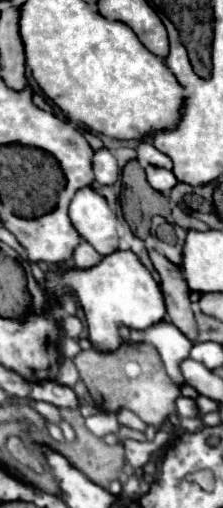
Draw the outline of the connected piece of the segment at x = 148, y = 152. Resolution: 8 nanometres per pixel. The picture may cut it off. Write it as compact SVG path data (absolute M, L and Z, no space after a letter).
M141 141L139 147L137 147L137 159L143 161L143 163L151 163L151 165L157 165L157 167L163 167L163 169L171 169L173 163L171 159L161 153L159 149L155 149L155 145L151 141Z

